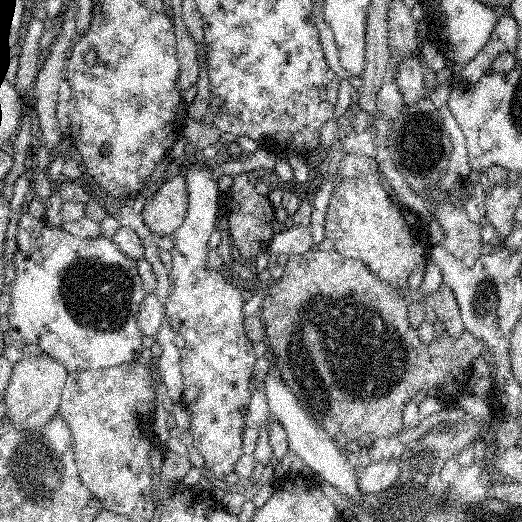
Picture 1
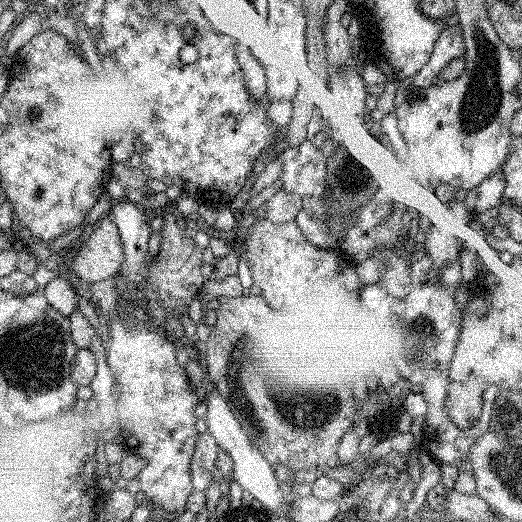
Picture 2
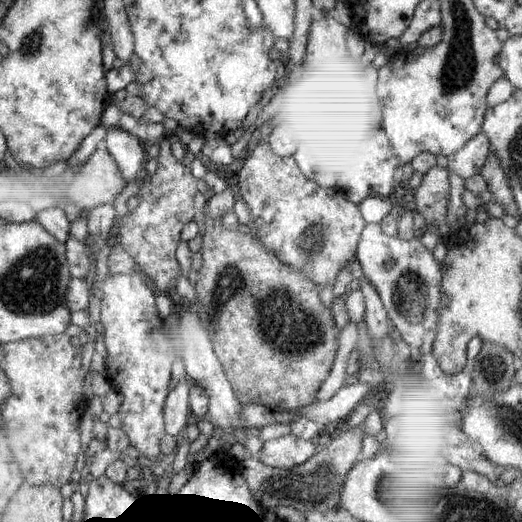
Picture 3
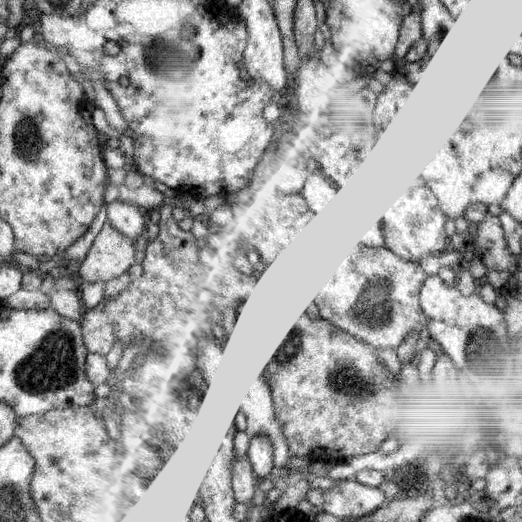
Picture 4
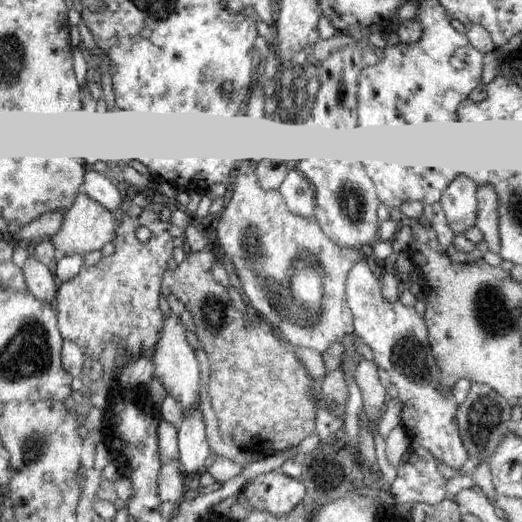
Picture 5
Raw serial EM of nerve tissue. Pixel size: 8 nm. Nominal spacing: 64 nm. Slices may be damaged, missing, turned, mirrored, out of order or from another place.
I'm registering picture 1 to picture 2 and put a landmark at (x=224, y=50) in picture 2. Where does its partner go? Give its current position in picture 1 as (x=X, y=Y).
(x=302, y=8)

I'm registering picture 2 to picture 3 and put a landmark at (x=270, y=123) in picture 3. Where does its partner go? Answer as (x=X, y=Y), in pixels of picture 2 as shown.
(x=269, y=189)

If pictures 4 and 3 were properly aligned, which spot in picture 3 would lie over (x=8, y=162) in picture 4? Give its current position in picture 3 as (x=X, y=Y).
(x=8, y=69)

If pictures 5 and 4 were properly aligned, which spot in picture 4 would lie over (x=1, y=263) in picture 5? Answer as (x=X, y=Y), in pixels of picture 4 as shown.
(x=27, y=296)

